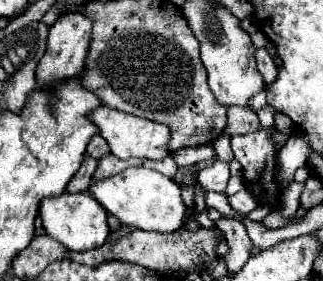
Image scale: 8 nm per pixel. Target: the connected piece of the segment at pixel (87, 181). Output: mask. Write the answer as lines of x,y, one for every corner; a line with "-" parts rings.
85,155
79,171
75,173
75,177
67,185
67,193
83,193
83,191
89,191
89,185
91,185
91,177
93,177
95,167
97,167
97,159

